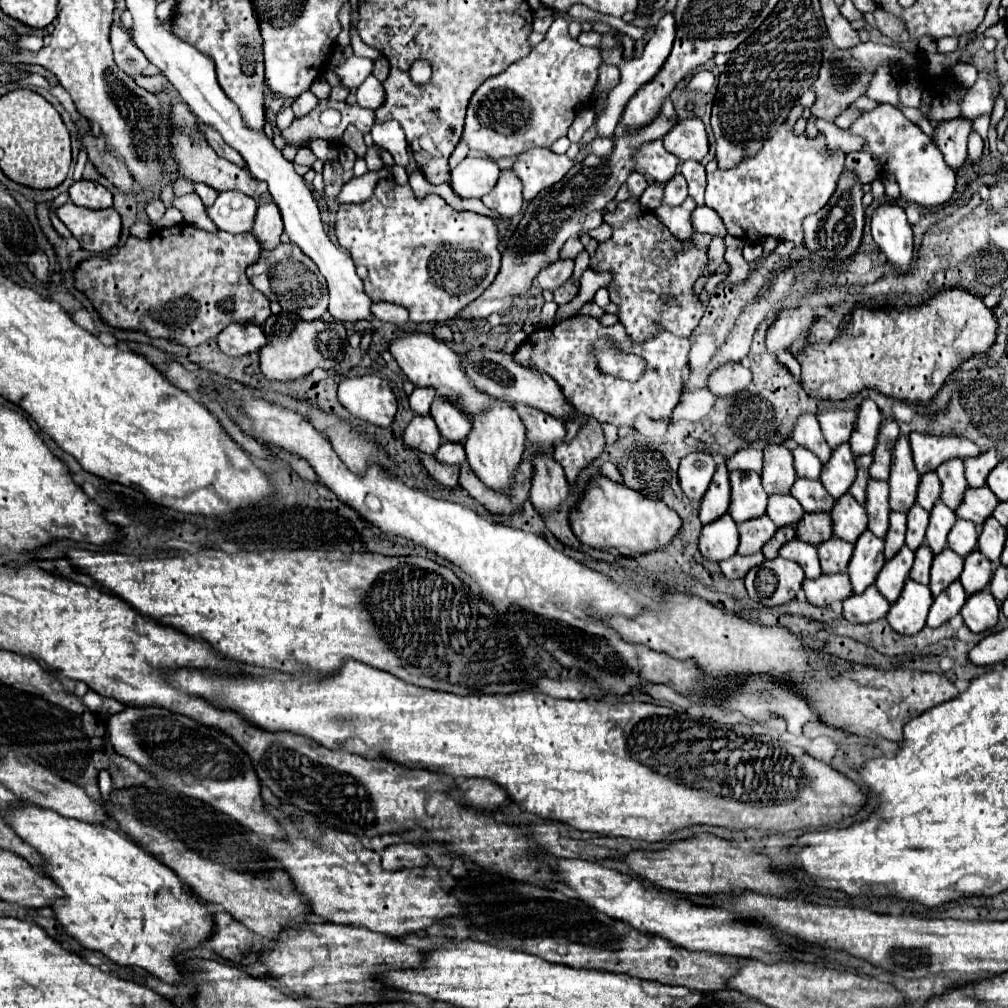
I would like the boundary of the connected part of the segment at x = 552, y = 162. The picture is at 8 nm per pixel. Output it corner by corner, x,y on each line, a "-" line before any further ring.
531,148
519,154
513,172
519,176
523,185
523,198
533,200
543,188
559,182
569,172
569,168
581,160
583,156
569,160
565,154
559,156
547,148

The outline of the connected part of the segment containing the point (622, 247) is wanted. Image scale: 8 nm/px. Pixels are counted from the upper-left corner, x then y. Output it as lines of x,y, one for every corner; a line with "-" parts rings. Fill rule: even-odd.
639,198
619,202
617,212
605,212
603,220
613,228
613,234
607,242
599,244
589,266
595,272
609,272
613,276
607,290
611,302
619,306
617,318
625,326
629,340
645,342
657,336
659,330
687,338
705,312
705,304
701,304
693,286
707,264
707,248
677,240
651,210
641,206
-
665,294
673,298
673,304
663,300

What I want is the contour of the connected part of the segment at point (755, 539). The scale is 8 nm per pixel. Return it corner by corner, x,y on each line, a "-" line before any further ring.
767,514
755,518
755,520
745,520
743,524
737,524
739,534
741,534
741,544
739,544
739,554
755,554
763,548
763,544
775,534
775,524
771,524
771,518

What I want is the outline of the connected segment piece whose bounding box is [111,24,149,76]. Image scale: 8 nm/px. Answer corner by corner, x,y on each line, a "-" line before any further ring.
117,24
111,26
111,44
115,52
115,62
127,76
137,76
149,66
145,54
131,42
131,34

